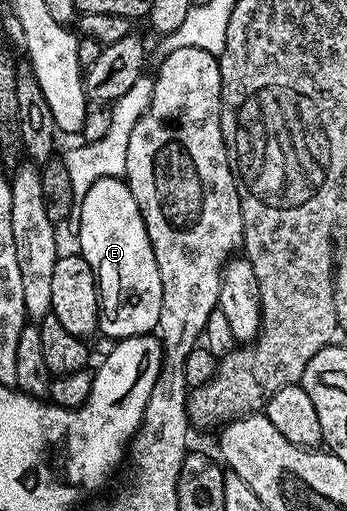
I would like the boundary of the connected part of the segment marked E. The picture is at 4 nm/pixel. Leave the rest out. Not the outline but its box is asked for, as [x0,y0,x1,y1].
[77,176,161,342]

